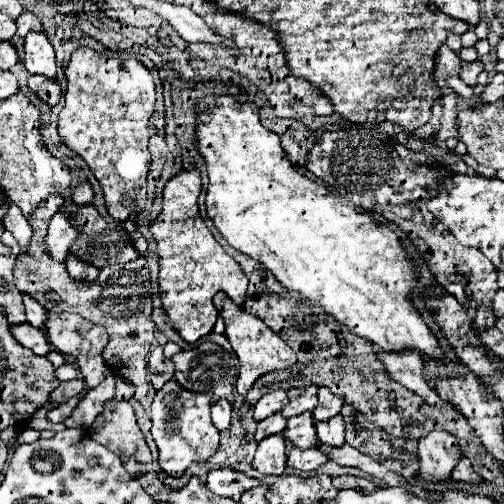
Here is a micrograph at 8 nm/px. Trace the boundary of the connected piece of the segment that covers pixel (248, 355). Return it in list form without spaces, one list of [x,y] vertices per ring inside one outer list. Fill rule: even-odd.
[[[217,293],[213,297],[213,303],[225,319],[225,335],[231,341],[231,347],[239,357],[241,373],[239,373],[239,379],[237,379],[237,391],[243,397],[247,395],[247,391],[251,389],[251,385],[255,383],[257,377],[261,377],[263,373],[269,373],[269,371],[291,367],[297,361],[295,351],[275,331],[271,331],[259,317],[243,311],[239,305],[235,305],[225,293]]]

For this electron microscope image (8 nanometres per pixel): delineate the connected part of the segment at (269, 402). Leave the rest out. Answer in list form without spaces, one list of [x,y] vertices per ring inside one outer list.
[[[275,389],[275,391],[265,393],[265,395],[257,401],[257,405],[255,405],[255,419],[261,421],[261,419],[269,417],[271,413],[281,411],[281,409],[287,405],[287,401],[289,401],[289,399],[287,399],[287,393],[285,393],[283,389]]]

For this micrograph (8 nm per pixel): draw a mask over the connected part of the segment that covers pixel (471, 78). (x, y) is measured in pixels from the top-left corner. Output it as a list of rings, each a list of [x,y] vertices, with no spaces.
[[[477,59],[477,61],[471,61],[471,63],[463,63],[463,69],[461,69],[461,79],[475,87],[477,85],[477,75],[483,71],[483,63]]]

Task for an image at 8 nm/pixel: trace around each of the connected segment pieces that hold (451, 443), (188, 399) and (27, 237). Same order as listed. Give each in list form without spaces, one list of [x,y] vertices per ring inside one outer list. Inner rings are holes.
[[[435,429],[427,437],[421,437],[417,443],[421,477],[433,481],[447,481],[455,463],[461,457],[457,439],[443,429]]]
[[[169,379],[155,395],[151,405],[153,441],[159,449],[159,465],[169,475],[183,475],[193,461],[207,461],[217,445],[219,431],[211,421],[211,393],[195,393],[183,389],[175,379]]]
[[[11,203],[9,211],[7,211],[5,219],[3,219],[3,225],[5,225],[5,229],[9,229],[9,231],[13,233],[13,237],[17,239],[21,253],[25,253],[25,251],[27,251],[27,245],[29,245],[29,241],[31,241],[33,229],[31,229],[29,221],[23,217],[23,213],[19,211],[17,205]]]

